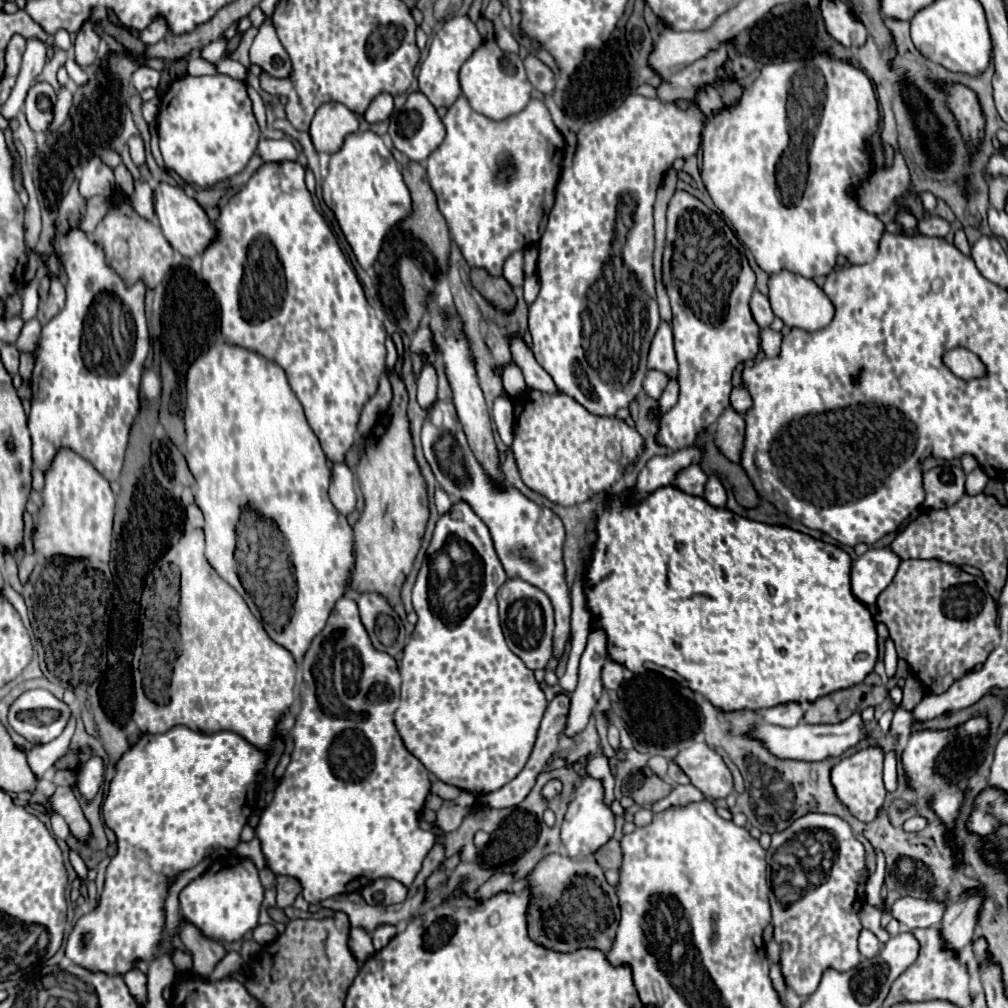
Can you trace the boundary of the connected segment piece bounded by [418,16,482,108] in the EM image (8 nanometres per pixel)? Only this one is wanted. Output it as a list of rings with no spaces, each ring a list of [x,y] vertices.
[[[454,16],[446,20],[446,24],[434,34],[432,44],[428,48],[428,56],[420,64],[418,80],[420,80],[420,90],[428,96],[428,100],[432,100],[436,108],[442,108],[442,106],[448,108],[456,102],[456,98],[462,92],[458,82],[458,70],[464,64],[464,60],[468,60],[468,56],[472,56],[472,52],[480,46],[482,46],[482,36],[476,24],[468,16]]]

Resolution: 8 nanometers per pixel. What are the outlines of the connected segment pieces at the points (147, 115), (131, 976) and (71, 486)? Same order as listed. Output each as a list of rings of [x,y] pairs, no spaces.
[[[152,98],[152,100],[142,102],[142,116],[144,116],[146,122],[152,122],[152,120],[156,118],[156,114],[158,114],[158,104],[160,104],[158,98]]]
[[[132,970],[128,972],[128,976],[124,976],[124,982],[128,984],[132,996],[136,996],[136,1000],[140,1004],[146,1004],[146,976],[140,970]]]
[[[60,450],[46,474],[42,490],[42,516],[34,530],[34,548],[42,556],[108,556],[112,542],[114,494],[108,480],[100,476],[92,464],[72,450]]]

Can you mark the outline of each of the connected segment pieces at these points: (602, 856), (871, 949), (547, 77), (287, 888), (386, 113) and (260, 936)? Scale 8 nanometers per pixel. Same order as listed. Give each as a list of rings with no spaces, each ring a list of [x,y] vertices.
[[[608,840],[602,848],[596,850],[594,854],[598,864],[610,864],[610,868],[618,868],[620,866],[620,844],[618,840]]]
[[[862,930],[858,936],[858,950],[864,958],[876,956],[876,952],[880,952],[880,942],[870,930]]]
[[[528,54],[526,60],[524,60],[524,66],[526,66],[528,80],[530,80],[530,84],[536,90],[546,92],[550,96],[556,92],[556,76],[554,76],[554,72],[546,64],[542,64],[538,58],[534,58],[534,56]]]
[[[276,876],[276,890],[278,890],[278,906],[286,908],[292,906],[296,896],[302,892],[302,884],[292,876]]]
[[[378,94],[378,96],[370,102],[368,110],[364,112],[364,120],[370,122],[370,124],[384,122],[384,120],[390,118],[392,108],[394,108],[394,100],[392,100],[392,96],[388,96],[388,94]]]
[[[263,924],[258,925],[253,930],[253,939],[258,942],[258,944],[270,944],[274,942],[279,936],[279,933],[273,924]]]

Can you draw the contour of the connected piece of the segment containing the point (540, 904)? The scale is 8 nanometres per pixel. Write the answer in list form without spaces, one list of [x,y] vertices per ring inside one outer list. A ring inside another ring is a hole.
[[[556,852],[544,856],[528,878],[528,886],[532,886],[532,900],[528,906],[530,938],[556,952],[574,952],[584,946],[608,952],[614,944],[618,928],[614,910],[618,900],[614,888],[604,880],[602,874],[602,868],[594,860],[578,862]],[[576,874],[590,876],[578,878]]]

